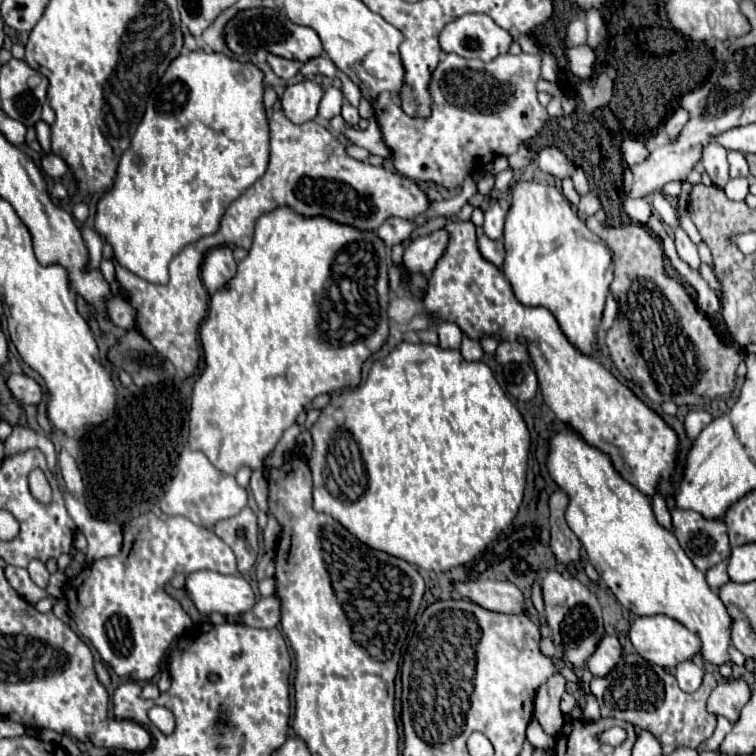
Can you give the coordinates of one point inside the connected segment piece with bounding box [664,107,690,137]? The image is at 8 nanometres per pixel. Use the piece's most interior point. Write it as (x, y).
(674, 125)

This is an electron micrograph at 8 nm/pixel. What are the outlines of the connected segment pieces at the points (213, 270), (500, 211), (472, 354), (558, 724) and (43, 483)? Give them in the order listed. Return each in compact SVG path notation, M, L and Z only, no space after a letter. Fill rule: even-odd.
M218 247L208 253L202 265L202 281L208 293L216 293L228 285L228 281L236 275L236 261L232 257L230 247Z
M498 199L490 211L484 213L484 233L490 239L502 239L502 231L504 231L504 219L506 213L510 209L510 203L506 199Z
M462 337L462 347L460 347L460 353L466 361L480 361L484 351L480 347L480 341L476 339L468 339L468 337Z
M556 675L556 677L550 677L544 685L540 685L540 689L536 693L534 715L540 723L540 727L550 735L556 735L564 725L562 713L558 709L564 687L566 687L566 679L562 675Z
M34 469L34 471L30 473L30 489L32 489L32 495L34 495L38 501L42 501L42 503L48 503L50 497L52 497L50 485L48 485L44 473L38 471L38 469Z

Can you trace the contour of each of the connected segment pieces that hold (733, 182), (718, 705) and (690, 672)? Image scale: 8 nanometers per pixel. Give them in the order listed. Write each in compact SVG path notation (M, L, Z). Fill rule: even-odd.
M744 177L730 179L728 185L724 187L724 193L732 201L744 201L744 197L748 195L748 179L744 179Z
M720 679L718 687L710 693L708 711L714 715L726 717L730 723L736 723L740 709L750 699L750 687L742 679Z
M682 661L676 665L676 679L678 679L682 691L692 693L702 685L704 669L698 667L694 661Z

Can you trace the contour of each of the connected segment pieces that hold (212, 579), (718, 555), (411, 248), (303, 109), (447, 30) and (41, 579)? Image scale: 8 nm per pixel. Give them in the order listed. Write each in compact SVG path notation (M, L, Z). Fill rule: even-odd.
M196 571L186 577L186 591L196 609L206 617L214 611L226 617L238 617L256 603L256 595L242 575Z
M672 497L668 499L668 509L680 546L700 571L708 571L730 555L729 537L722 521L704 521L698 513L672 509Z
M438 229L428 237L416 237L414 241L410 241L402 257L406 273L430 275L436 261L444 255L446 243L448 243L448 233L444 229Z
M302 81L286 87L280 103L284 115L292 123L306 123L316 117L320 99L322 99L322 87L316 85L314 81Z
M468 13L448 23L440 33L440 47L444 53L456 53L460 57L476 57L492 61L508 51L512 35L498 27L488 15Z
M38 559L30 561L28 573L30 573L30 579L32 579L38 587L46 587L46 585L48 585L50 573L48 573L48 569L46 569L46 565L44 565L42 561L38 561Z

